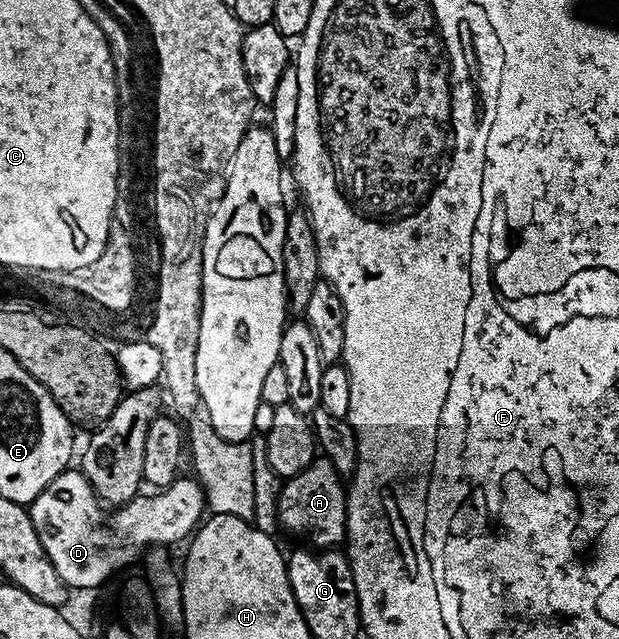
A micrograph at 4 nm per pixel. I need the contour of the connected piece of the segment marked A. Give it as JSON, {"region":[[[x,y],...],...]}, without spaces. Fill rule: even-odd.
{"region":[[[322,455],[317,456],[298,475],[287,478],[279,501],[279,524],[292,533],[304,533],[309,546],[331,549],[345,540],[348,527],[346,485]]]}

